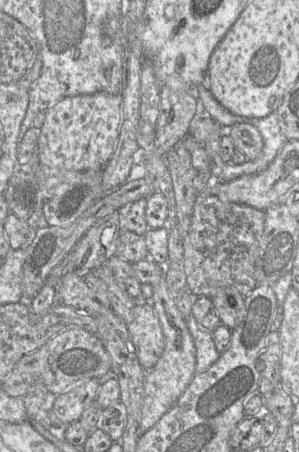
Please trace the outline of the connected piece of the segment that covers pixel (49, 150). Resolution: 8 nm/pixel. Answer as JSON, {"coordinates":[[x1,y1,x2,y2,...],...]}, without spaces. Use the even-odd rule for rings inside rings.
{"coordinates":[[95,93,60,100,45,111,38,138,40,166,76,172,103,169,115,150,121,121,121,95]]}

